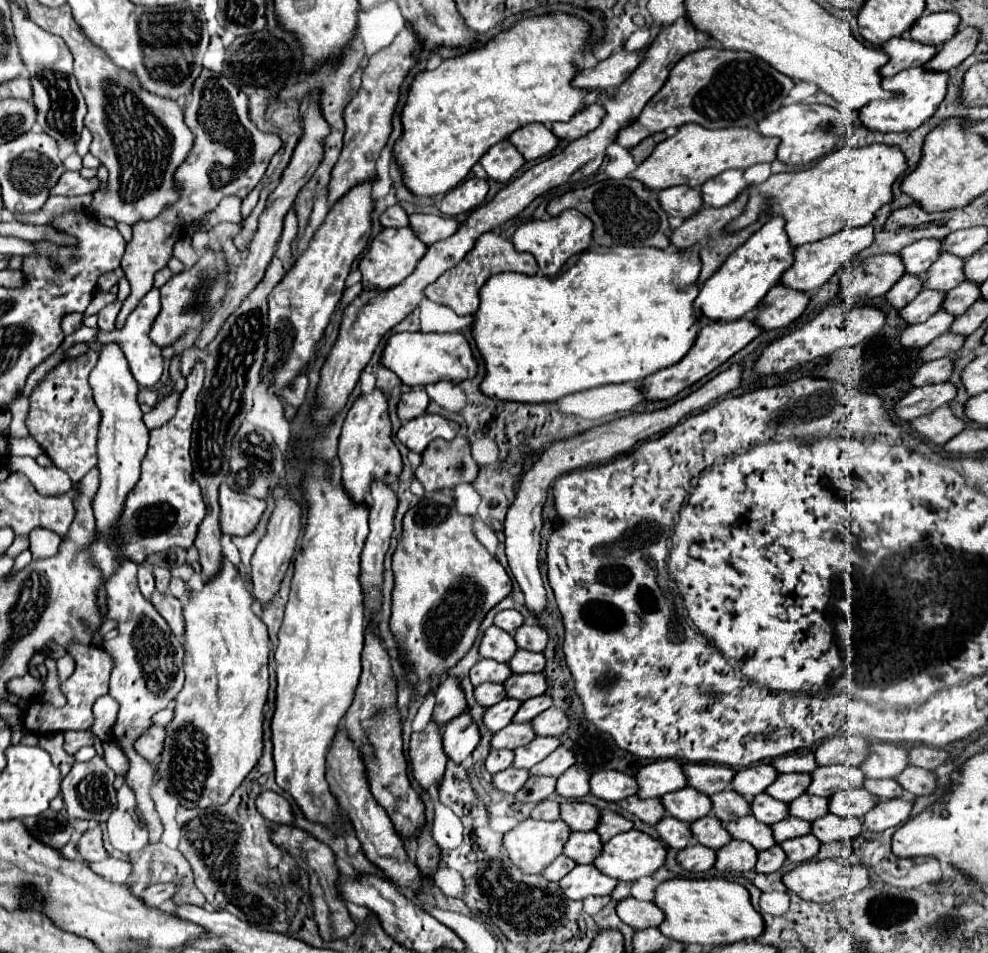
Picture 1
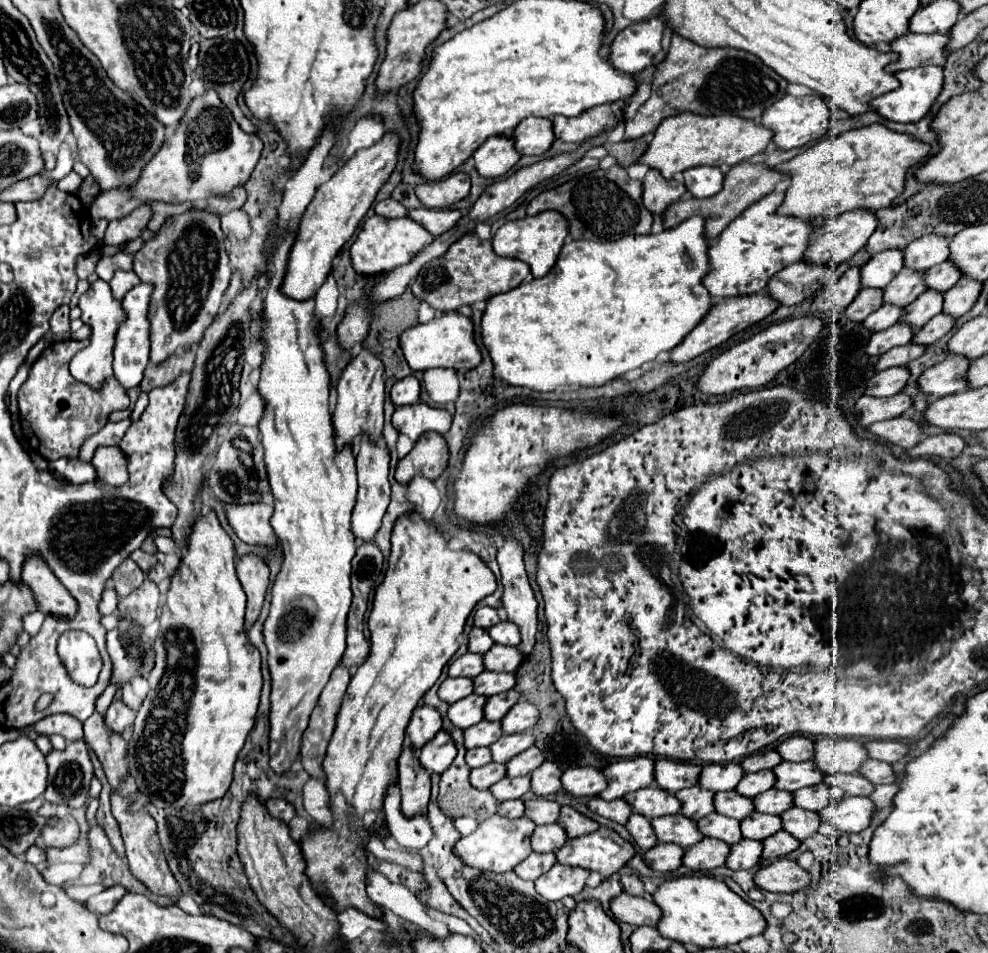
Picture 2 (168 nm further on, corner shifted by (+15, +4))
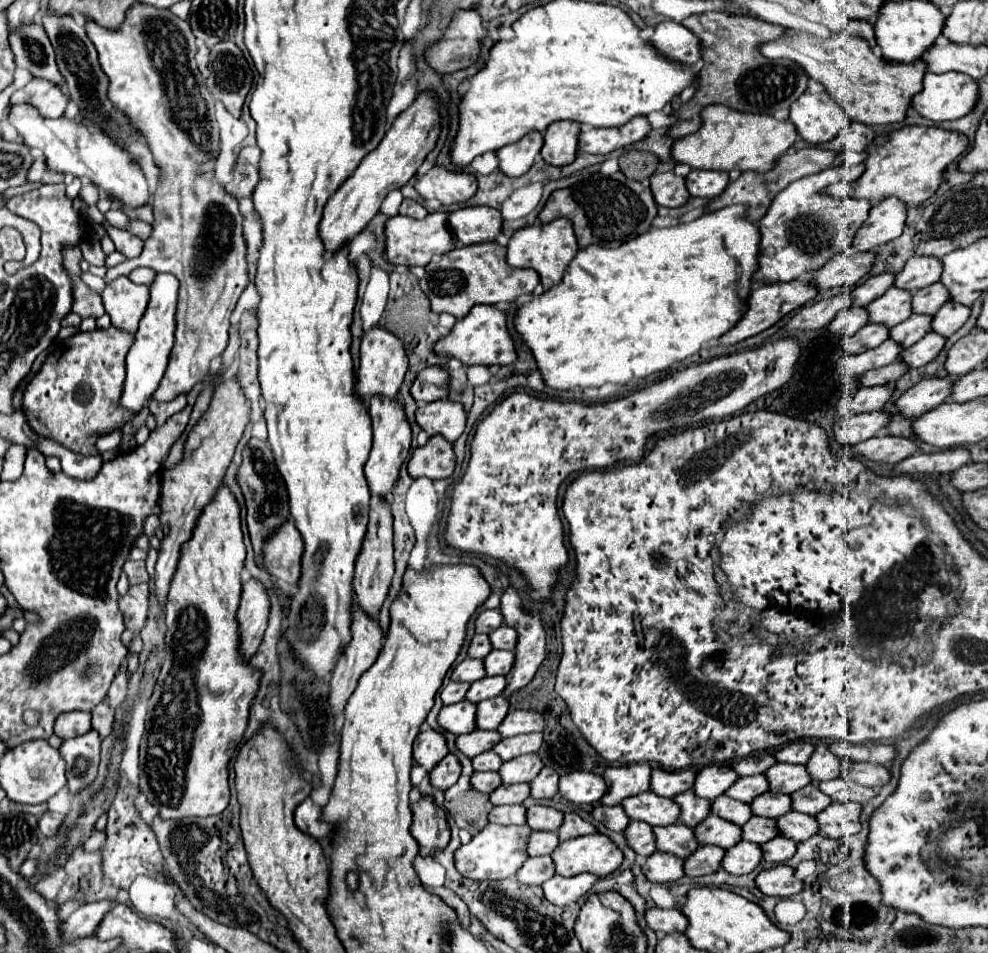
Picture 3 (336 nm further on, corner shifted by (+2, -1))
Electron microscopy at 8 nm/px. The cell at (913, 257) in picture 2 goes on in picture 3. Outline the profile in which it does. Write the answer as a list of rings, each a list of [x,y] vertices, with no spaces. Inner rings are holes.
[[[913,257],[907,261],[901,273],[895,275],[893,287],[913,291],[913,289],[923,289],[931,283],[937,283],[941,277],[941,261],[933,257]]]

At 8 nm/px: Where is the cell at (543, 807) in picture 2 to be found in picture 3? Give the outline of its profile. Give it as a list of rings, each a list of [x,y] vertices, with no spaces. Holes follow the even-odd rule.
[[[533,805],[527,809],[527,825],[535,831],[557,831],[561,827],[563,813],[553,807]]]

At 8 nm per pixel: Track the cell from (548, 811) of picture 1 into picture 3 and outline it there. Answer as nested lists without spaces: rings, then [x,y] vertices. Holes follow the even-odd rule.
[[[501,805],[489,813],[489,823],[497,825],[525,825],[525,807],[523,805]]]

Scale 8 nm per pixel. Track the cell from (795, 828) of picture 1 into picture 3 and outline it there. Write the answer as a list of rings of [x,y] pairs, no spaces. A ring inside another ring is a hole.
[[[751,817],[751,821],[741,825],[741,831],[743,831],[741,833],[743,841],[751,841],[757,845],[763,845],[763,843],[767,843],[779,835],[775,821],[765,819],[765,817]]]

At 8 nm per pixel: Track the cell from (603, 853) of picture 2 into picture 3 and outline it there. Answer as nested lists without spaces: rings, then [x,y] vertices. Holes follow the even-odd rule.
[[[593,833],[559,843],[551,853],[551,859],[555,871],[563,877],[573,877],[585,871],[597,877],[607,877],[621,865],[623,853],[607,835]]]

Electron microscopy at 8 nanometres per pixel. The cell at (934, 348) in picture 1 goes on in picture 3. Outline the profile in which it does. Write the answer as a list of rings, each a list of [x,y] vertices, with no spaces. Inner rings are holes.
[[[895,361],[891,365],[881,367],[881,369],[871,369],[869,373],[863,373],[861,379],[859,379],[859,383],[861,383],[861,387],[889,385],[889,383],[895,383],[905,371],[907,371],[907,367],[901,361]]]

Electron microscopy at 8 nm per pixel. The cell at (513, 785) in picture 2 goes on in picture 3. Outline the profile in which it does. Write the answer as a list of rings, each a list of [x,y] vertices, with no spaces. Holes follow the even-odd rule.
[[[517,783],[517,785],[499,785],[489,795],[489,801],[493,805],[507,805],[507,803],[523,803],[527,797],[529,797],[529,785]]]

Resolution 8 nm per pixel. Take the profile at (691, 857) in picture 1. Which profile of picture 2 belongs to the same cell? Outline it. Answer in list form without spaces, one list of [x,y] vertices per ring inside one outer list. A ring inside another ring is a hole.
[[[656,844],[644,854],[644,860],[648,866],[652,866],[658,872],[674,872],[682,866],[684,848],[676,844]]]

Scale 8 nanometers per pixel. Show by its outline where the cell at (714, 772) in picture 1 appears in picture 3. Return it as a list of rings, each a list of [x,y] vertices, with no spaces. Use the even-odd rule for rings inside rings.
[[[653,769],[651,773],[651,791],[661,797],[675,797],[683,791],[689,791],[695,781],[695,771],[681,769],[681,771],[667,771],[667,769]]]

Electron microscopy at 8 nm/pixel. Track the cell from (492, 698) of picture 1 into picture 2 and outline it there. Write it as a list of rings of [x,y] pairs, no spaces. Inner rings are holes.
[[[446,678],[440,684],[438,696],[440,700],[452,704],[454,700],[462,700],[462,696],[470,696],[472,694],[472,678]]]

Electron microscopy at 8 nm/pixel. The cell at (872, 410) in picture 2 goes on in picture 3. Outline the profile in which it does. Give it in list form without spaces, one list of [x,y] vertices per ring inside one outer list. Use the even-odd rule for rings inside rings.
[[[873,411],[873,413],[861,413],[849,419],[841,419],[833,425],[833,435],[839,445],[851,447],[857,445],[865,439],[871,439],[873,435],[881,433],[887,425],[889,417],[883,411]]]

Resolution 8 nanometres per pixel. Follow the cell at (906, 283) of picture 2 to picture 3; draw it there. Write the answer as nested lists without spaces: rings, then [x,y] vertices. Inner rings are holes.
[[[889,289],[877,301],[873,301],[869,309],[869,323],[895,327],[911,315],[911,295],[903,289]]]

